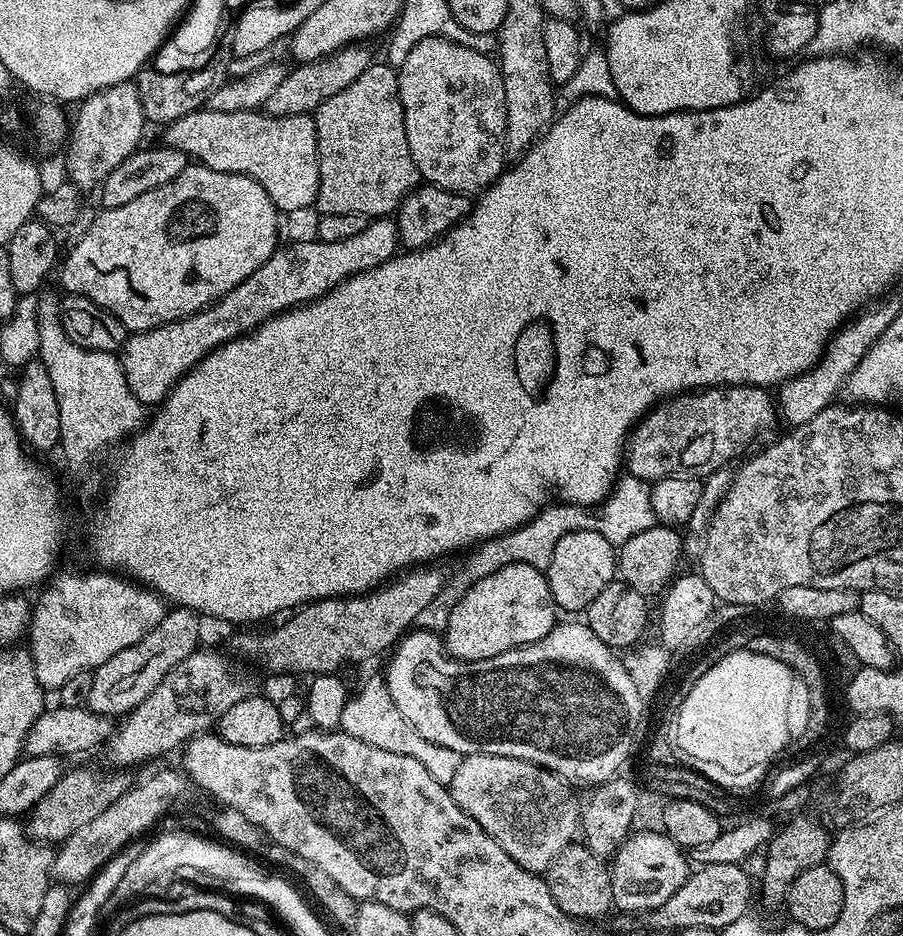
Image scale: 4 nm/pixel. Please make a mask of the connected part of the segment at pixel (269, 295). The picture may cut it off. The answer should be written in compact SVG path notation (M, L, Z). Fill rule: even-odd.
M376 218L368 223L362 234L354 234L354 238L346 238L342 242L322 242L309 238L301 244L277 247L272 257L262 262L262 266L258 266L250 278L234 286L234 290L230 290L215 304L209 304L193 316L183 316L181 320L145 332L133 332L125 339L118 359L134 398L138 398L145 406L158 406L168 396L170 389L195 364L199 364L201 358L221 344L251 332L256 325L271 316L319 300L349 276L370 270L397 255L399 244L400 235L396 232L395 219Z

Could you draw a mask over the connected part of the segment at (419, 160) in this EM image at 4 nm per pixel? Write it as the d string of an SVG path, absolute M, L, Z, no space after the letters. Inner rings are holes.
M427 36L422 38L422 42L418 42L418 46L414 46L414 50L410 50L410 54L406 54L406 62L398 65L398 75L400 77L400 101L406 122L406 142L410 142L410 158L414 158L414 166L419 179L461 194L476 194L494 183L500 173L505 171L504 156L506 157L508 147L506 142L506 86L500 73L499 63L489 53L470 50L470 46L462 46L444 36Z

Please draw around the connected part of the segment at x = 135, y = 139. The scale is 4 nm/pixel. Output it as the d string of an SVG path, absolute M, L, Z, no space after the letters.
M125 82L103 88L101 92L90 94L79 101L76 120L71 121L70 135L66 141L68 148L68 176L77 189L95 189L110 170L141 147L146 121L140 95L135 83Z

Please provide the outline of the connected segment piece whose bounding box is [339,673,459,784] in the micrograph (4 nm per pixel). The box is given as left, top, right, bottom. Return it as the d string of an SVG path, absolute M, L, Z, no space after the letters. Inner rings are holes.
M380 673L368 675L360 693L356 693L345 701L339 729L350 734L351 737L360 738L378 749L387 750L391 753L404 754L406 757L415 758L430 771L435 780L443 783L451 783L453 770L457 768L459 761L450 750L423 738L415 728L410 726L396 703L390 696L385 677Z

